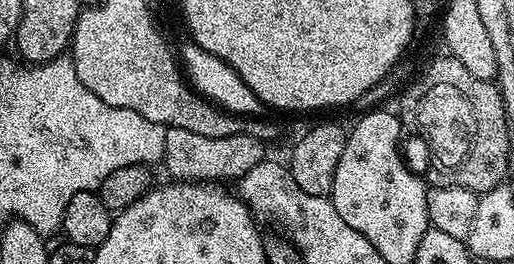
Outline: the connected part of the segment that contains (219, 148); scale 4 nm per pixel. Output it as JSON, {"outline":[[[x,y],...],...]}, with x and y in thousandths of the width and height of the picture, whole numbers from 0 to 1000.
{"outline":[[[350,481],[327,485],[321,508],[321,583],[317,591],[315,621],[323,629],[329,667],[339,682],[385,682],[401,674],[405,659],[416,659],[420,674],[432,674],[424,667],[436,667],[440,674],[451,674],[451,682],[465,682],[471,667],[490,644],[490,633],[498,629],[518,598],[516,542],[498,523],[490,523],[488,511],[451,511],[444,523],[412,527],[401,523],[395,511],[379,508],[370,492],[352,492]]]}

